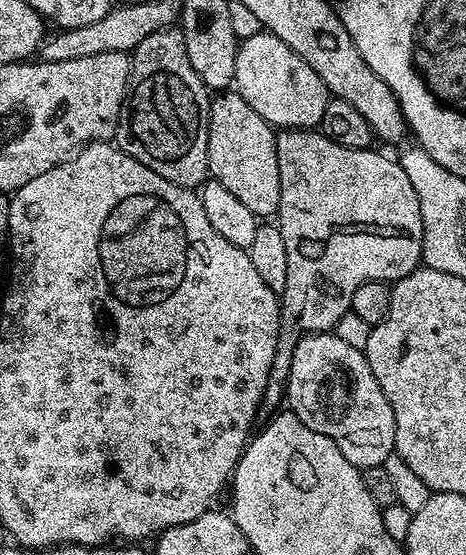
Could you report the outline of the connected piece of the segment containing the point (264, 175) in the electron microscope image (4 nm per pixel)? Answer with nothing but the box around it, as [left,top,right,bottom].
[208,89,280,217]

